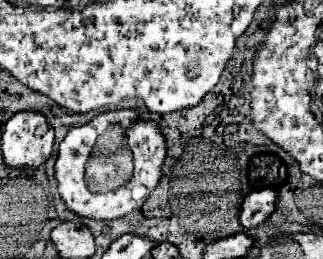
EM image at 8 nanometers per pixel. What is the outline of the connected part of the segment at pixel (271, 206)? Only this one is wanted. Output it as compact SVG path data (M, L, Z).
M273 189L251 191L241 205L239 223L243 227L255 227L263 223L275 211L275 201L277 201L277 193Z

